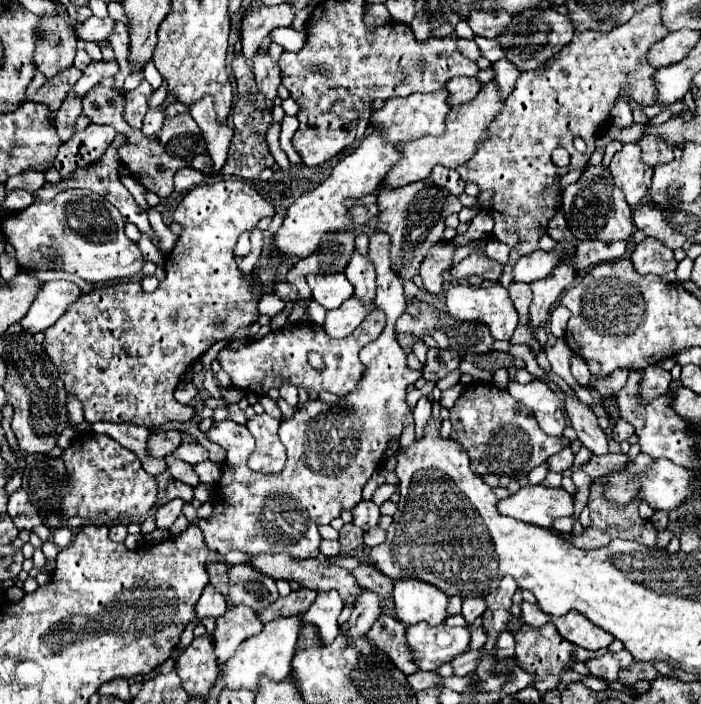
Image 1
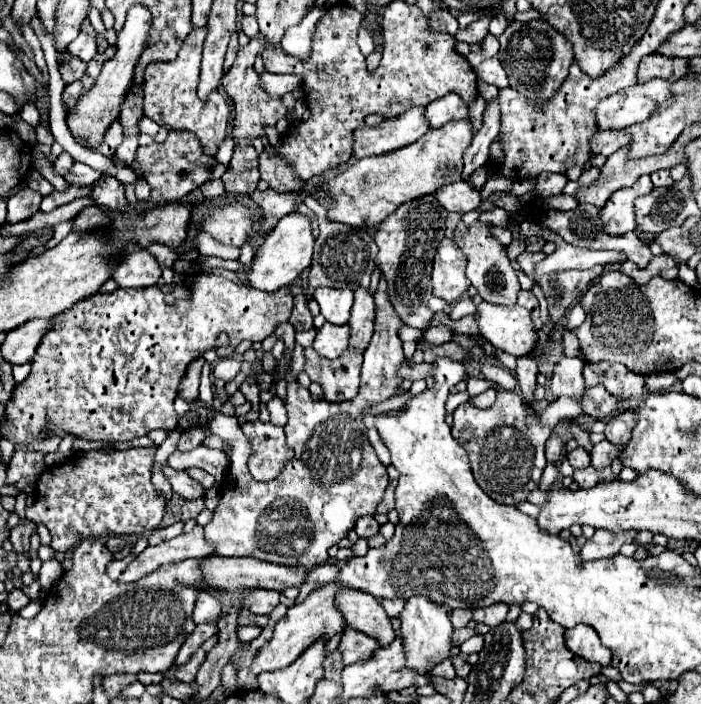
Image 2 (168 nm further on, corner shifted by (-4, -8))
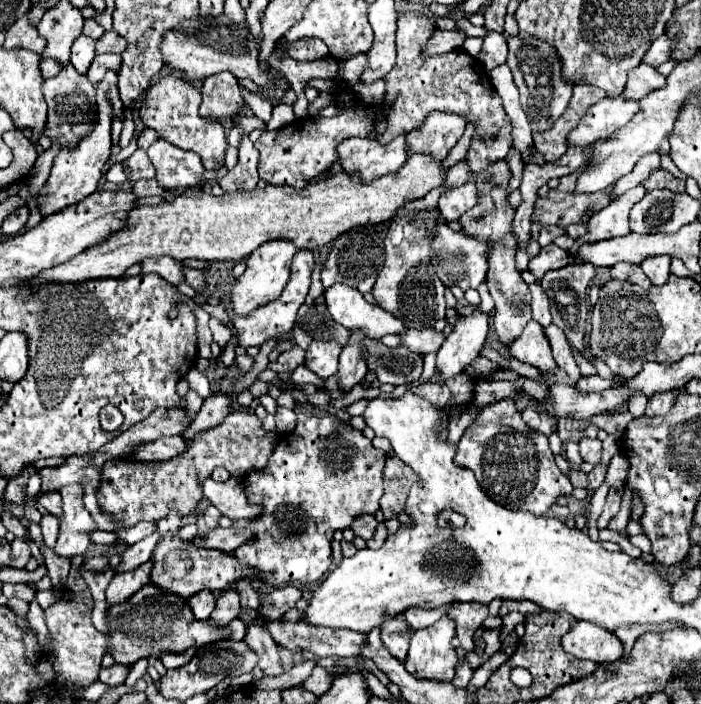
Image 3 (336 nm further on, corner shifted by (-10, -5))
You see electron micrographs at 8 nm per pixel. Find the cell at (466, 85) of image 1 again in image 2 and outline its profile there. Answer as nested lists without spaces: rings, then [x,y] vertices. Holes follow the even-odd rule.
[[[449,93],[425,107],[425,121],[431,129],[439,129],[449,121],[467,119],[467,111],[467,105],[459,97],[455,97],[455,93]]]

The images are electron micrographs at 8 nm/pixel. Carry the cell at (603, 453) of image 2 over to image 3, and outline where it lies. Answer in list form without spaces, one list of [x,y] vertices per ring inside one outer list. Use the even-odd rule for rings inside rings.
[[[599,462],[599,464],[587,474],[587,476],[589,476],[589,488],[591,488],[591,490],[597,490],[597,488],[601,486],[601,482],[605,480],[607,468],[609,468],[607,464],[601,464],[601,462]]]

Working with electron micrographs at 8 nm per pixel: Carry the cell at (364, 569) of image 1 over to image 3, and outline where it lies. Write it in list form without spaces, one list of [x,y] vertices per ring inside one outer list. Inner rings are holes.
[[[445,604],[439,608],[411,608],[411,610],[405,610],[401,616],[405,622],[409,622],[409,626],[413,630],[417,628],[425,628],[425,626],[431,626],[431,622],[437,622],[439,618],[445,614],[451,604]]]

